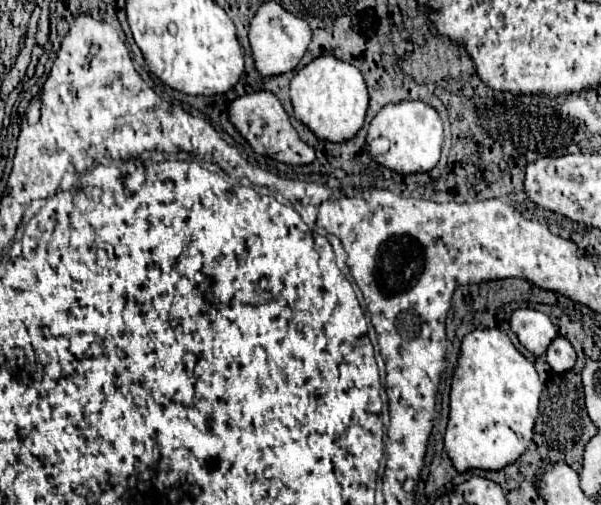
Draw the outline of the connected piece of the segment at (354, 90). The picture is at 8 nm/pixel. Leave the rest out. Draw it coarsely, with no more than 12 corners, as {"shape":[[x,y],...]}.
{"shape":[[332,54],[290,82],[296,118],[346,142],[364,126],[362,70]]}

